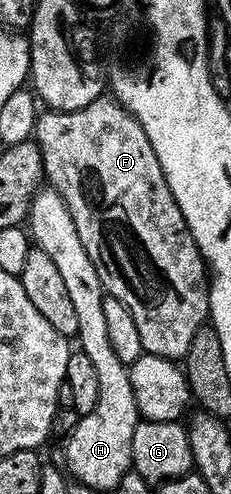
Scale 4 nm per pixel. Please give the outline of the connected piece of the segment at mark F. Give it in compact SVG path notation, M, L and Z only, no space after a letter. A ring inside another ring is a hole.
M102 95L94 99L86 107L69 113L44 111L37 116L34 140L40 148L44 160L44 176L47 184L62 195L66 207L70 211L70 219L74 219L74 227L78 231L78 239L82 239L82 247L86 247L86 255L90 255L90 263L98 271L98 279L109 297L118 299L134 315L134 324L138 326L138 336L142 338L145 353L153 353L159 357L182 359L190 351L190 343L194 335L209 320L208 316L208 283L210 274L206 268L204 256L200 253L198 243L194 243L194 235L166 183L166 175L162 175L162 167L158 163L158 155L154 155L154 147L150 147L150 139L146 139L146 131L138 123L134 114L128 112L119 100Z

